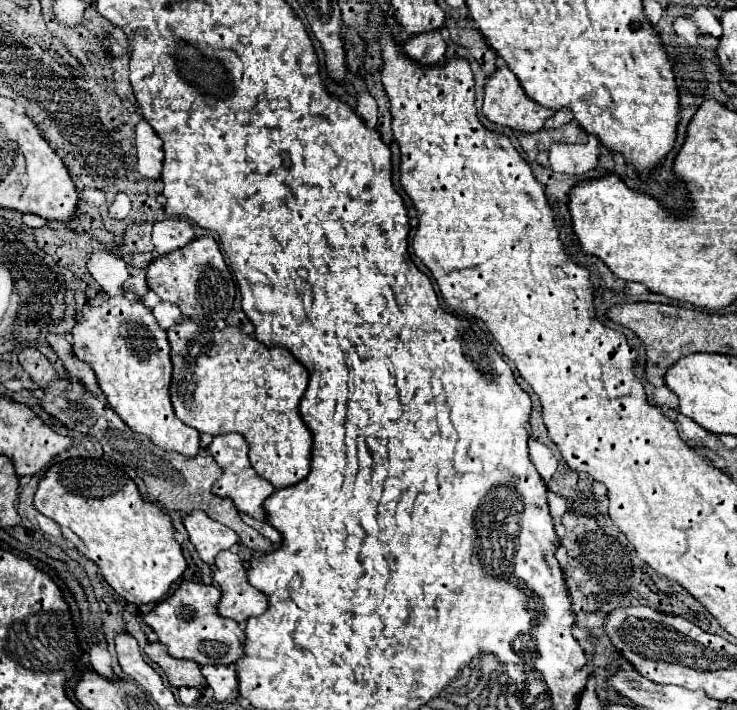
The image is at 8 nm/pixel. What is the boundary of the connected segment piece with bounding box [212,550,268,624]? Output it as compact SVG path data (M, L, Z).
M224 550L216 556L214 582L222 590L222 600L218 612L236 622L246 622L250 616L260 616L266 612L266 596L250 586L246 578L246 568L238 554Z

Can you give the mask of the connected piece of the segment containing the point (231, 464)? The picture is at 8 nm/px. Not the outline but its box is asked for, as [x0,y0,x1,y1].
[208,434,274,520]

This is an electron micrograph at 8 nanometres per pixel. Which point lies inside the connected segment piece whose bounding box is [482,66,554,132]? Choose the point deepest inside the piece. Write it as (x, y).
(505, 102)

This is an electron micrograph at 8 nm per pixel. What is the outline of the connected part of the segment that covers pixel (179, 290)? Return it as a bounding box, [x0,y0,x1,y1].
[146,234,236,322]

